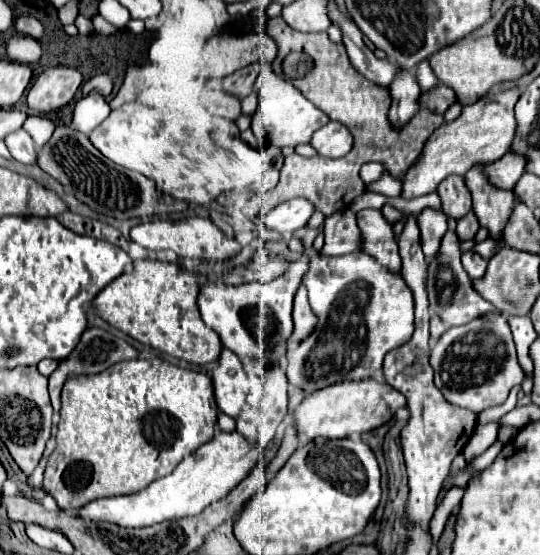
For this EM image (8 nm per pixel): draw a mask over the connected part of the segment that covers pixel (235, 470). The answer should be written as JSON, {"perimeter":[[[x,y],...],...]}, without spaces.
{"perimeter":[[[217,432],[213,440],[203,444],[191,458],[183,460],[171,476],[157,478],[141,492],[129,496],[97,498],[87,506],[75,510],[75,516],[89,522],[113,522],[125,528],[145,528],[173,518],[187,518],[199,514],[211,502],[225,498],[261,460],[261,450],[255,450],[239,432]]]}

